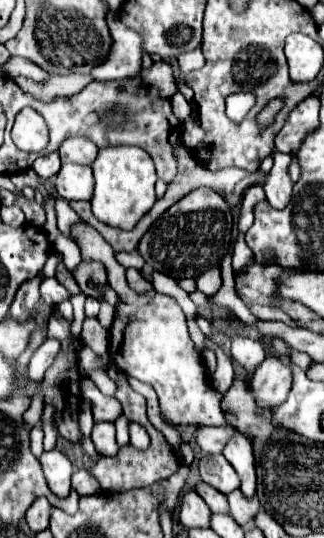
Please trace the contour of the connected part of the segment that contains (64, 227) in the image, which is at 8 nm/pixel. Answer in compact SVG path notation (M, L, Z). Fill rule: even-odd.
M55 195L54 208L56 208L56 216L58 216L58 228L60 228L66 236L70 236L70 226L72 226L74 222L78 222L80 218L78 218L76 212L68 206L68 202L66 202L64 198L60 198L60 196Z

